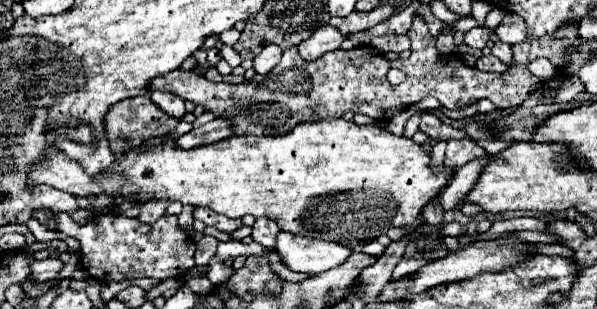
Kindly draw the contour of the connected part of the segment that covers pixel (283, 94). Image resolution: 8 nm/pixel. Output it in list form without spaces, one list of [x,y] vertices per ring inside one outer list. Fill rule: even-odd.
[[[415,16],[409,28],[411,56],[407,60],[387,60],[379,50],[371,46],[359,46],[347,52],[327,52],[319,60],[307,62],[299,56],[297,48],[291,46],[283,52],[281,62],[269,74],[255,74],[243,84],[211,82],[195,70],[177,68],[171,74],[155,78],[151,86],[155,90],[173,92],[183,100],[191,100],[195,106],[203,106],[205,112],[229,120],[233,124],[233,136],[283,136],[301,122],[317,122],[325,116],[339,118],[349,110],[355,114],[367,114],[373,120],[389,120],[393,114],[427,96],[437,98],[449,110],[457,110],[459,106],[481,98],[489,98],[497,108],[515,108],[529,96],[531,86],[541,82],[525,68],[527,62],[535,60],[537,56],[545,56],[553,66],[561,66],[563,52],[575,44],[575,38],[577,26],[563,26],[555,36],[527,38],[525,42],[513,46],[513,58],[517,66],[509,66],[505,74],[491,74],[469,68],[458,58],[447,57],[443,60],[443,56],[437,54],[435,40],[427,30],[425,20]],[[389,68],[403,70],[407,80],[399,86],[391,86],[385,78]]]

